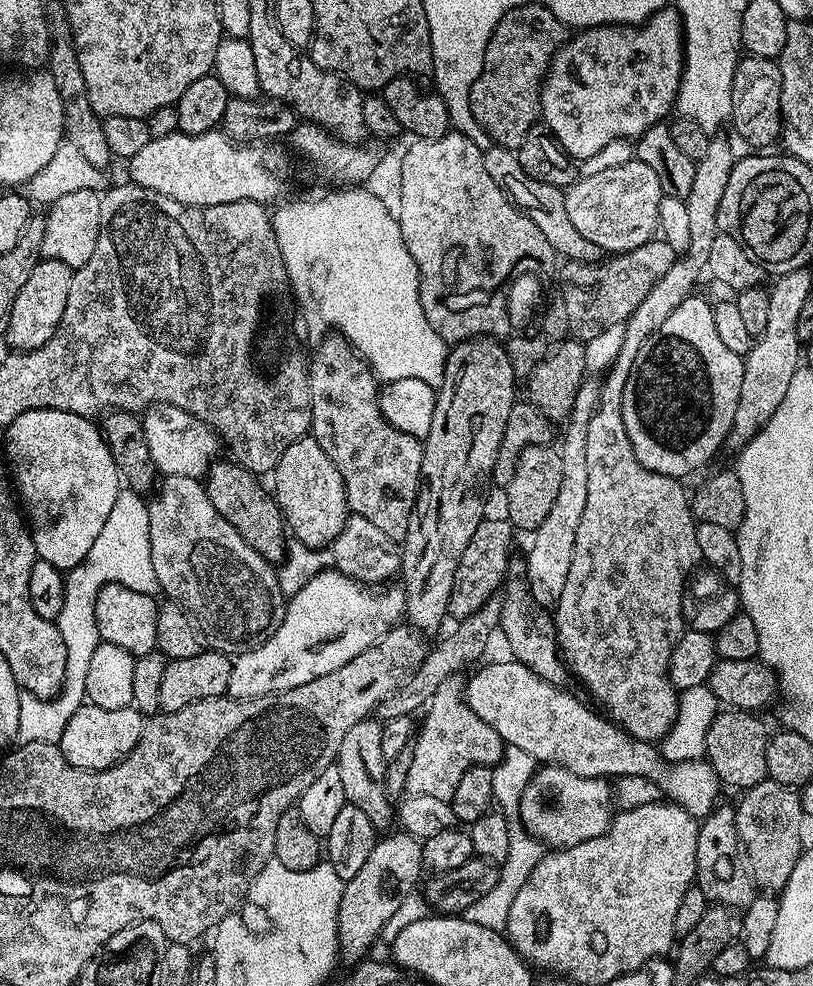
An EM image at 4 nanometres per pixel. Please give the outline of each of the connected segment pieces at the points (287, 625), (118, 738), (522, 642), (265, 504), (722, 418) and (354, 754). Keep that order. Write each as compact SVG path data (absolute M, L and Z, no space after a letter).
M335 570L318 573L287 601L278 630L274 630L266 642L248 652L239 653L232 660L227 695L235 700L249 700L282 690L294 690L294 686L306 686L306 682L314 682L314 678L322 678L322 674L330 674L330 670L346 666L350 658L358 658L362 650L374 646L388 631L397 627L404 616L403 587L388 587L392 586L361 584L359 580L351 580L346 573Z
M87 702L80 705L66 722L66 730L62 730L60 749L70 762L70 766L78 766L86 770L102 770L114 766L120 760L125 760L138 746L138 738L142 738L145 717L135 708L123 708L122 710L102 710L102 706L94 706Z
M523 579L507 581L500 600L500 626L499 631L504 632L504 640L508 643L511 655L520 664L525 664L538 678L542 678L551 684L567 685L570 673L564 663L564 657L560 655L560 649L556 642L556 626L551 615L543 612L543 607L535 608L533 593Z
M217 459L210 467L206 477L206 487L210 502L214 502L214 510L246 538L248 545L262 558L266 558L269 564L276 566L281 563L288 548L289 537L286 535L286 525L284 516L280 513L280 508L276 505L276 497L271 491L268 492L259 484L257 473L249 472L241 464L233 462L231 459Z
M699 294L687 296L678 306L678 310L674 310L674 314L670 314L670 318L666 318L666 322L662 322L662 326L658 330L654 330L654 334L650 334L650 338L646 338L646 342L642 342L642 350L638 350L638 358L634 358L630 378L626 378L626 390L622 394L622 422L626 422L626 434L630 434L630 446L634 446L634 458L638 458L638 462L642 462L642 466L646 466L646 470L654 470L658 474L667 476L685 478L684 476L690 475L691 472L698 471L720 447L722 449L725 447L728 432L734 422L734 410L738 410L738 394L742 394L743 373L744 357L734 354L734 350L729 350L722 343L722 337L714 327L712 304L704 301Z
M375 718L354 722L354 726L346 730L346 738L342 738L342 746L334 765L342 777L348 803L358 806L358 810L362 810L362 814L366 814L366 818L370 818L370 822L378 830L391 829L391 824L394 824L394 804L388 800L383 782L386 765L382 754L383 729L383 723Z

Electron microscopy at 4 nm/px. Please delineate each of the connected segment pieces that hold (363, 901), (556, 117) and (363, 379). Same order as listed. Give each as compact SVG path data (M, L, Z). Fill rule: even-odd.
M403 830L384 834L377 839L374 850L366 857L366 862L354 878L344 881L342 902L338 902L338 942L339 959L355 966L369 955L372 943L381 939L386 922L398 914L398 906L407 896L413 895L416 883L419 885L420 872L425 871L422 862L422 843Z
M669 6L654 13L649 20L639 26L621 26L619 24L607 24L597 28L585 28L577 31L576 36L569 39L556 53L552 55L552 65L548 68L548 75L544 78L544 85L540 91L540 114L547 131L556 138L557 144L572 157L573 161L579 162L590 158L590 154L598 154L602 146L615 140L635 141L643 132L650 130L650 126L661 123L668 111L676 108L676 95L680 89L680 76L684 72L684 23L680 20L680 13L675 7Z
M328 334L315 345L312 360L307 361L310 382L310 410L312 411L311 435L326 450L330 462L338 466L346 490L349 509L355 515L365 516L386 538L403 542L410 526L412 511L416 505L416 493L420 490L420 471L424 446L410 434L394 430L380 409L378 377L354 351L351 344L339 334Z

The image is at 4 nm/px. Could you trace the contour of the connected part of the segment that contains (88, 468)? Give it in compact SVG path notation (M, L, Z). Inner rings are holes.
M35 408L26 410L26 414L18 414L5 431L8 433L4 436L4 452L8 455L10 476L30 521L37 557L61 570L71 570L83 562L86 554L90 554L90 546L94 546L102 525L106 523L114 498L118 498L122 491L120 470L115 466L101 429L92 423L89 417L70 414L66 410Z

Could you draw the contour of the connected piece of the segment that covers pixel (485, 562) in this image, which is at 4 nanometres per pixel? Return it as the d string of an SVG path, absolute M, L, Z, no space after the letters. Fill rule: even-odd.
M486 518L478 526L478 530L474 530L474 538L470 538L466 550L462 550L462 558L454 574L454 590L450 594L448 607L448 615L453 621L465 620L467 616L474 614L474 610L481 608L486 601L493 599L501 591L509 575L508 555L512 552L512 535L514 529L504 518Z

